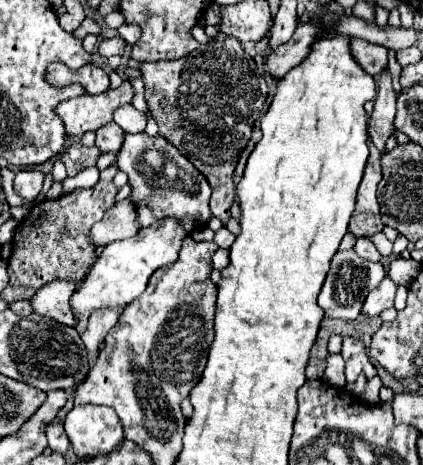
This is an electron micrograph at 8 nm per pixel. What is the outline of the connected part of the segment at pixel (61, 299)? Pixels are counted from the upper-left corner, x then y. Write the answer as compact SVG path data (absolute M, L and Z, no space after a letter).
M56 280L40 288L30 302L34 306L34 312L38 312L40 316L52 318L66 326L76 326L78 320L70 308L70 298L76 290L78 290L78 284L68 280Z

